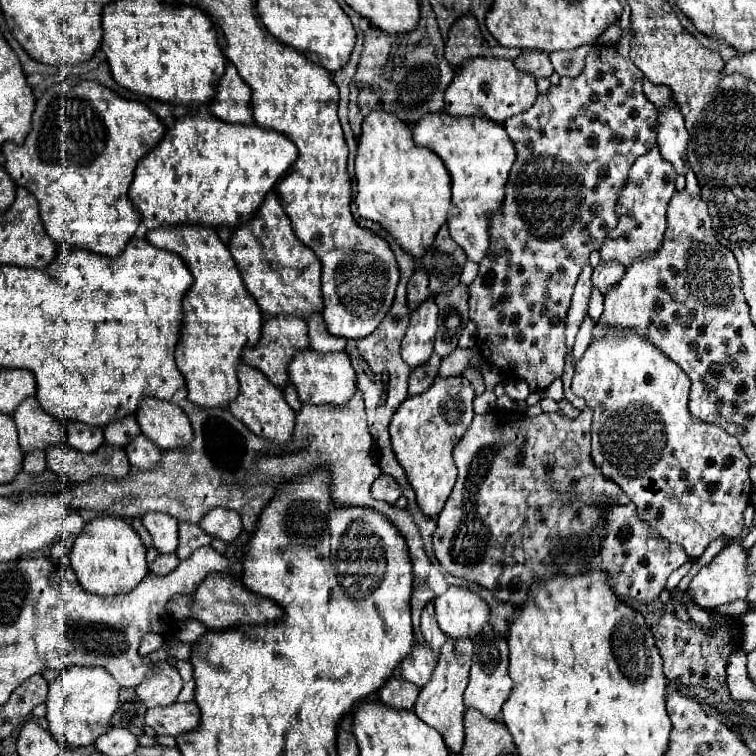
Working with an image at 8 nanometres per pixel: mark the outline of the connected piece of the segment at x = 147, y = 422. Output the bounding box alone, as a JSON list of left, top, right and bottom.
[137,397,193,451]

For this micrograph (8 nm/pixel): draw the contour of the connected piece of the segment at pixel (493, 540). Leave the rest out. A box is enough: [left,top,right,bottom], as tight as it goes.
[433,407,693,605]

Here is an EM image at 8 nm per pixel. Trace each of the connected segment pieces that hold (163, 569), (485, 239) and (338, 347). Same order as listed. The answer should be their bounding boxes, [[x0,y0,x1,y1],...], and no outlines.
[[151,553,179,575],[413,113,515,263],[307,313,347,353]]

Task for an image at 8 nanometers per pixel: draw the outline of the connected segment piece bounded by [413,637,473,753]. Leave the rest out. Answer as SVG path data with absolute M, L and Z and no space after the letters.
M449 637L447 643L443 645L441 653L439 653L439 661L437 661L437 667L435 667L435 677L431 677L431 681L421 689L419 699L415 703L415 709L413 709L421 721L425 721L427 725L431 725L433 729L437 729L441 733L445 745L453 753L461 753L463 739L465 739L465 731L463 731L463 715L465 715L463 693L465 693L465 687L469 683L471 657L473 657L473 643L469 639L451 641L451 637Z

